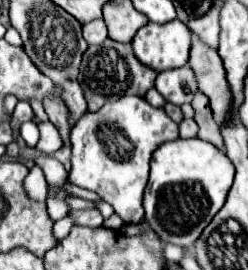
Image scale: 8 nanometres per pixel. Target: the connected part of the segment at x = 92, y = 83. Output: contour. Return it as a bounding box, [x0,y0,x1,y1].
[78,38,156,112]

